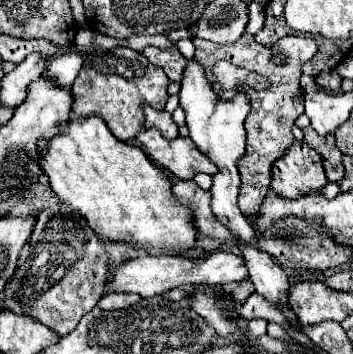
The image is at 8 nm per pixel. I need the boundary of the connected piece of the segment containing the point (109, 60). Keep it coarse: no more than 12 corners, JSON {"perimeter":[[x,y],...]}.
{"perimeter":[[129,47],[99,49],[73,83],[73,115],[119,141],[163,109],[169,79]]}

